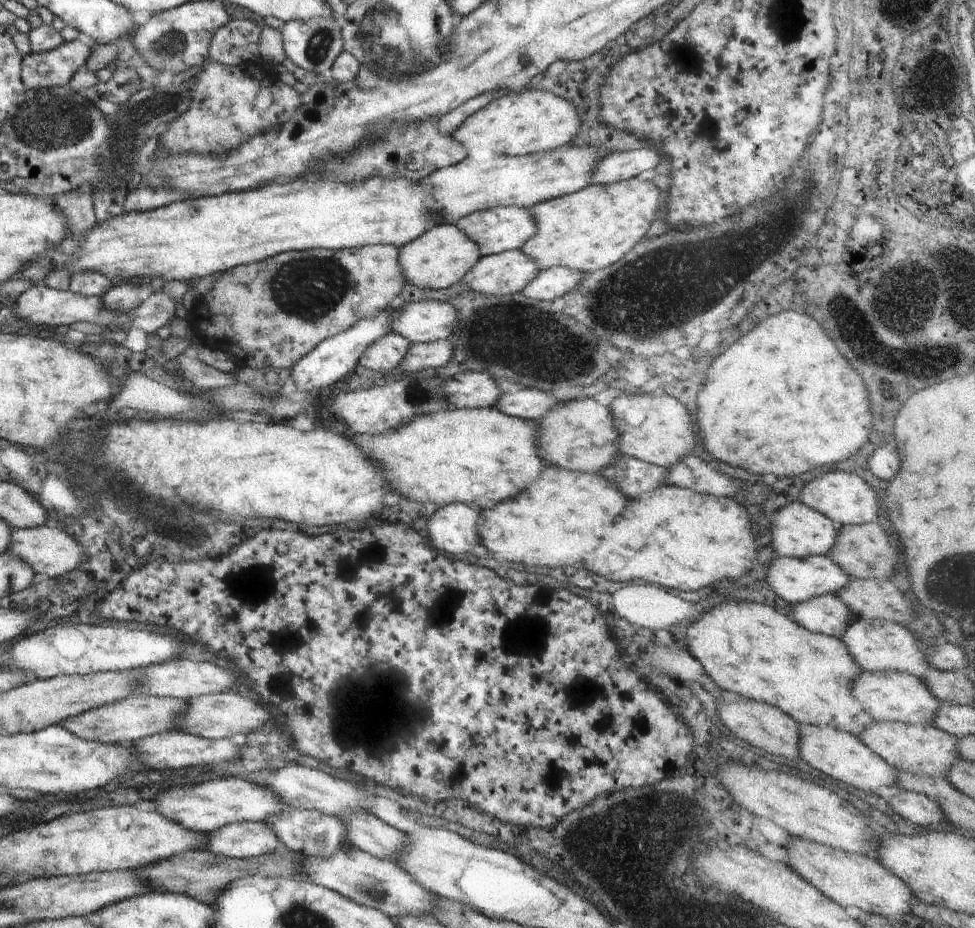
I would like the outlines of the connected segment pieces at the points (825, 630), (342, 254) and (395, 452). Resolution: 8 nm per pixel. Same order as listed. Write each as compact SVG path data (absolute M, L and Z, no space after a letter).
M820 595L791 606L790 616L802 628L813 633L841 637L849 624L857 619L835 595Z
M366 245L337 251L286 251L259 263L231 268L205 281L209 289L199 301L187 303L185 320L193 331L195 342L191 345L226 350L238 368L292 368L319 342L390 308L405 282L399 265L399 247L396 245Z
M446 407L436 412L417 414L394 430L356 436L355 444L381 467L385 480L404 500L438 504L441 507L453 502L474 506L479 510L491 507L494 503L514 498L527 489L544 469L550 468L539 455L537 422L504 414L496 407Z

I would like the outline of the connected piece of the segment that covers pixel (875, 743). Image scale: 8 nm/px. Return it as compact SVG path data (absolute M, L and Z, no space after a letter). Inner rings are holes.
M873 721L858 738L896 770L905 770L916 776L945 776L947 770L959 758L956 750L957 737L931 724L919 725L901 722Z

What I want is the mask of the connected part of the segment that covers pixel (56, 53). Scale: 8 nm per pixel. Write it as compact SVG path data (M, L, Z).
M75 39L57 49L24 55L23 83L27 89L68 86L72 75L87 62L91 48Z

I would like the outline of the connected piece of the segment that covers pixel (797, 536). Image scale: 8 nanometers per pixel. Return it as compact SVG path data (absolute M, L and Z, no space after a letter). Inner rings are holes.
M799 500L789 502L772 514L770 519L770 542L774 552L781 557L826 555L837 539L838 526L827 516L802 504Z

